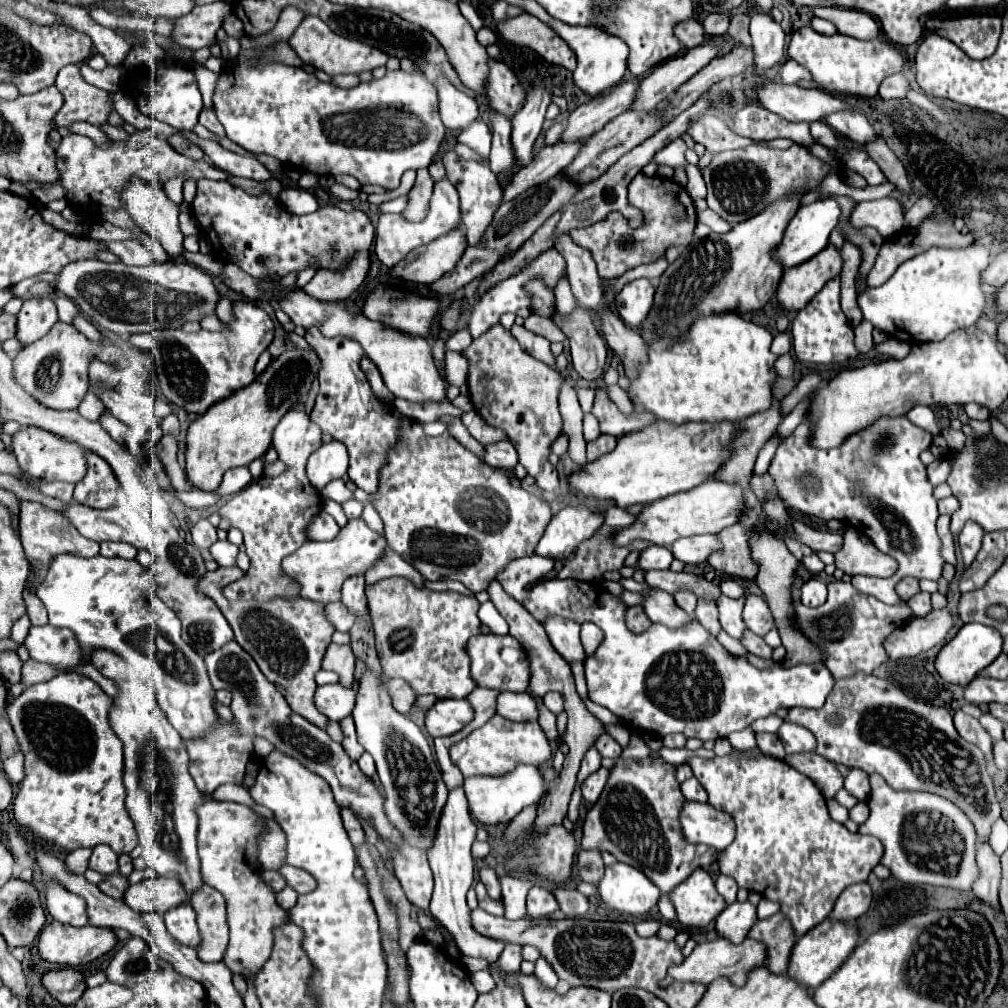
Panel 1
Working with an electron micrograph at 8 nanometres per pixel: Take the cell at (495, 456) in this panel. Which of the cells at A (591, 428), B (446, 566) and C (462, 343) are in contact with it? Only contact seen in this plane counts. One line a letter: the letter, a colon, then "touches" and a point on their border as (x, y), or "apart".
A: apart
B: touches (491, 466)
C: apart

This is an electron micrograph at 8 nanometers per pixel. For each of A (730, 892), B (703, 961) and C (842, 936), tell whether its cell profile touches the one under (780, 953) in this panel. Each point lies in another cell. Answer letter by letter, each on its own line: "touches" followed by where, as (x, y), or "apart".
A: apart
B: touches (763, 945)
C: touches (789, 955)

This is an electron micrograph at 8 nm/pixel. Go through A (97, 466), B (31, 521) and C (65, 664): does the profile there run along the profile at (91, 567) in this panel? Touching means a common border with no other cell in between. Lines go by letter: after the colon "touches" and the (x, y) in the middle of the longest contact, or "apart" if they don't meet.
A: apart
B: touches (59, 555)
C: touches (72, 632)

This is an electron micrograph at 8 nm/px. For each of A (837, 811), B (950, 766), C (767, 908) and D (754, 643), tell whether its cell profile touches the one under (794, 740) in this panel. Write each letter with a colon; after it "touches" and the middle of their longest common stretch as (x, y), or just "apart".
A: apart
B: touches (807, 729)
C: apart
D: apart

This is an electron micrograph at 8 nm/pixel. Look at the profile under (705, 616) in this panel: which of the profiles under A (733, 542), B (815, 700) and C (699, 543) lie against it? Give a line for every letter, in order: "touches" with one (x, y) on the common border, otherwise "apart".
A: apart
B: touches (704, 628)
C: apart

